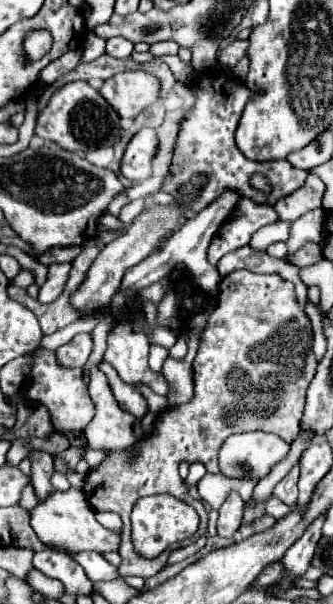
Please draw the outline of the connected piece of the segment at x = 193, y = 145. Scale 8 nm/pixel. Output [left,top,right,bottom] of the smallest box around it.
[164,72,308,212]

